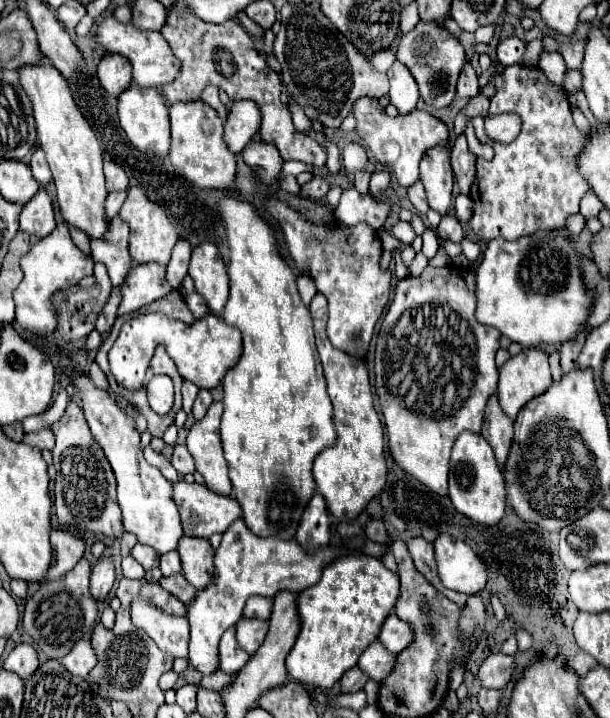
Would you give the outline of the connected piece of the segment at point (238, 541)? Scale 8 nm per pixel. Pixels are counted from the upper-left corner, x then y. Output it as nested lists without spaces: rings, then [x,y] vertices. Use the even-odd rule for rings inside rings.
[[[237,519],[223,535],[223,541],[215,553],[215,573],[211,583],[197,591],[197,595],[187,603],[187,621],[191,627],[189,639],[189,661],[203,675],[213,673],[217,669],[217,641],[221,633],[235,625],[241,619],[243,605],[247,597],[275,597],[281,591],[301,593],[307,587],[315,585],[323,573],[327,561],[333,561],[339,551],[327,547],[325,551],[305,553],[297,541],[283,541],[277,537],[259,539],[249,533],[245,521]]]

